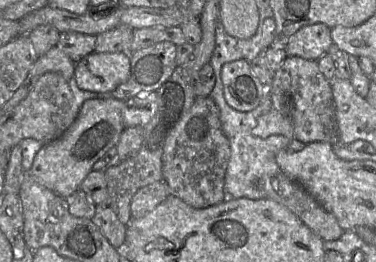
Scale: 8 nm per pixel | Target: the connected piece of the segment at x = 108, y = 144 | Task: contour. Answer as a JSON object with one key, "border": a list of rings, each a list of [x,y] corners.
{"border":[[[88,99],[80,107],[74,123],[58,139],[44,144],[36,153],[32,166],[27,173],[40,185],[54,192],[56,195],[69,199],[80,188],[85,177],[92,171],[92,167],[112,147],[116,146],[125,127],[122,119],[124,101],[119,99]]]}

